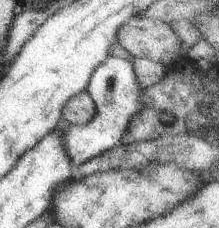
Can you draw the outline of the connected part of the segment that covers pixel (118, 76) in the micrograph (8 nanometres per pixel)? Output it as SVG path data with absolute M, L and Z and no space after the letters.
M108 56L93 71L85 90L96 104L97 110L94 117L82 125L60 124L60 127L63 127L61 137L63 147L75 166L100 155L107 149L122 144L122 135L125 135L132 116L145 106L145 102L141 100L142 90L134 74L133 62L118 56Z

